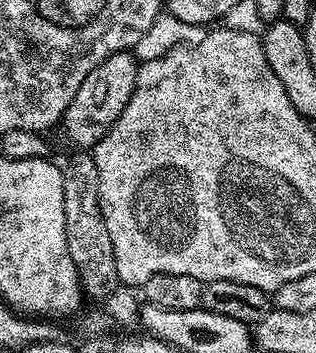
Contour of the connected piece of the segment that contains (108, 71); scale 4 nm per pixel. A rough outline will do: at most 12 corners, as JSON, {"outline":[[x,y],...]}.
{"outline":[[133,51],[104,58],[80,82],[60,128],[93,149],[136,88]]}

